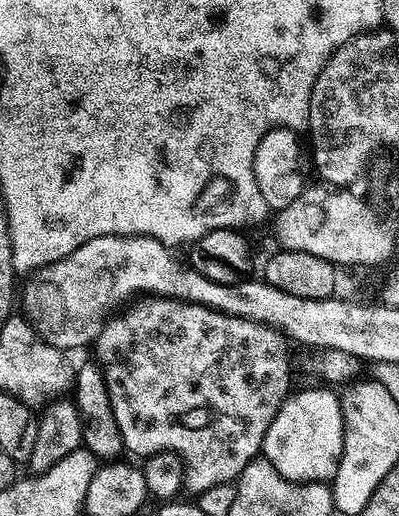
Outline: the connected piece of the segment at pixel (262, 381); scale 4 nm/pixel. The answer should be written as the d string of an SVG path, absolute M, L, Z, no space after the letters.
M143 296L128 308L124 314L108 317L103 323L93 343L94 361L103 372L103 379L109 392L109 400L113 404L113 416L117 416L117 428L121 428L124 447L128 451L146 456L162 450L171 450L183 462L183 490L191 496L203 494L209 488L226 482L234 483L240 472L249 465L262 451L265 432L269 424L273 424L273 416L283 407L288 398L291 386L291 354L287 351L288 339L283 331L265 322L254 322L249 318L238 318L233 314L223 314L197 302L179 302L176 298L164 296Z

